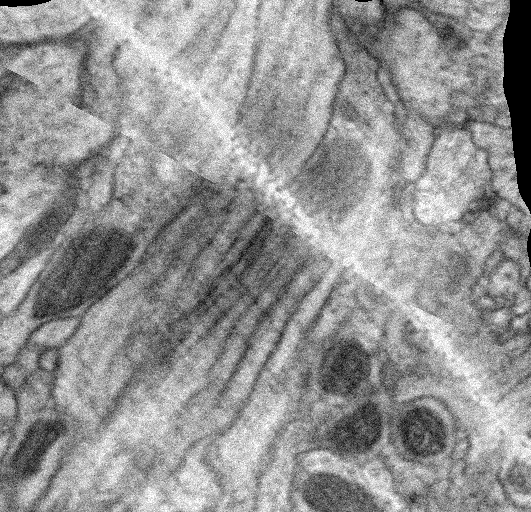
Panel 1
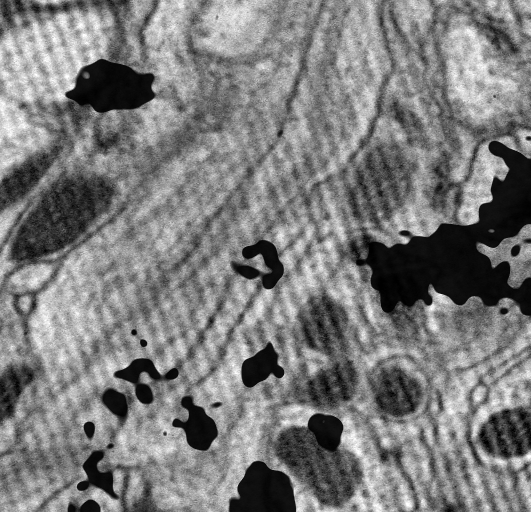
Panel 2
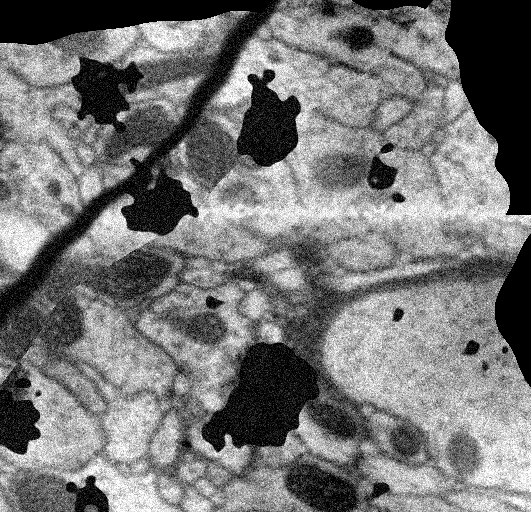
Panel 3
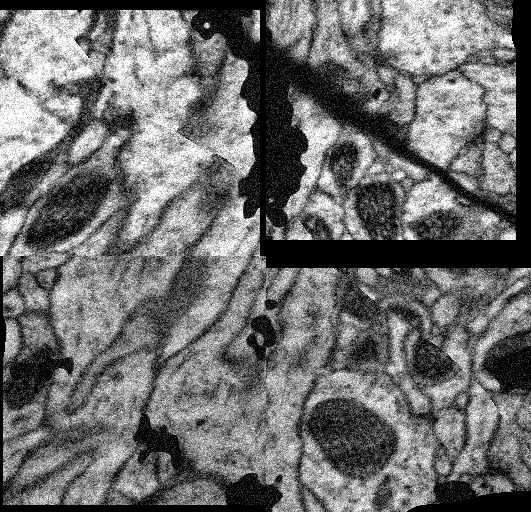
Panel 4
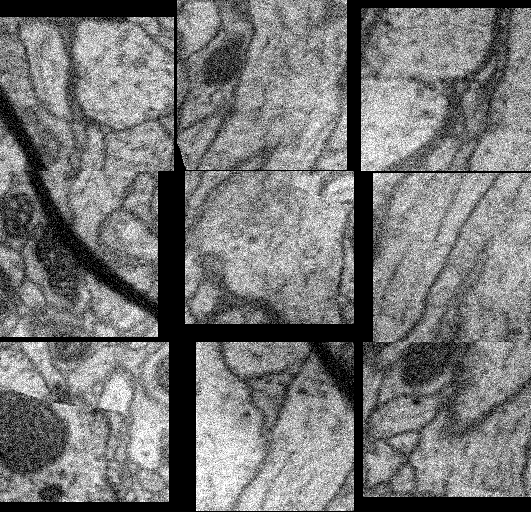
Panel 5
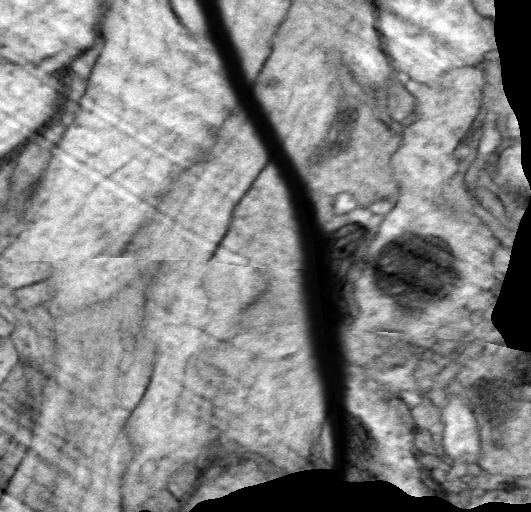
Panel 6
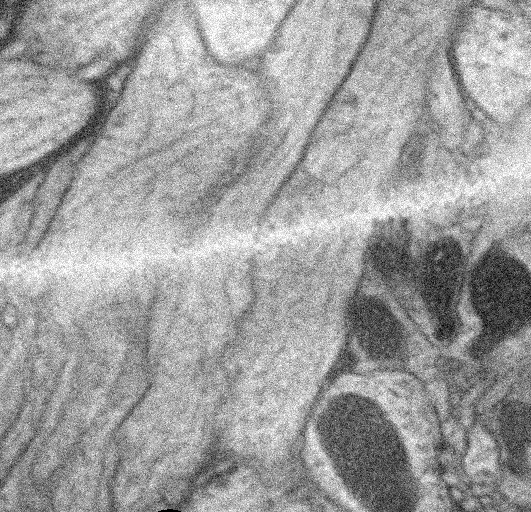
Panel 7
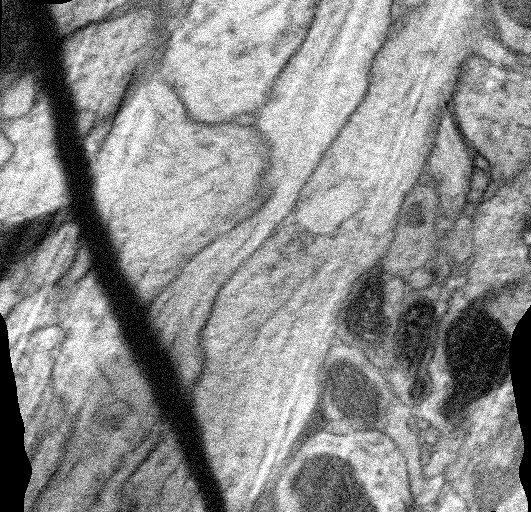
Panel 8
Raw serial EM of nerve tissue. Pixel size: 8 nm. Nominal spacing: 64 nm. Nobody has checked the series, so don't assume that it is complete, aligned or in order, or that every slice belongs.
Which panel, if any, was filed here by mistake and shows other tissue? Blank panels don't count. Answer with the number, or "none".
3

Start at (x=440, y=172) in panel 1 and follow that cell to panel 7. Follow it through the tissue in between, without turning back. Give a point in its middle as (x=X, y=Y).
(x=516, y=287)

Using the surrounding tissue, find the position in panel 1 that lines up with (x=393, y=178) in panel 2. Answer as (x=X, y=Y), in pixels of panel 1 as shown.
(x=349, y=178)

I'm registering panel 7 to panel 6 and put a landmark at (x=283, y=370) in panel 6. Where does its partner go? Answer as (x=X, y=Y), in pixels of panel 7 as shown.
(x=260, y=386)

